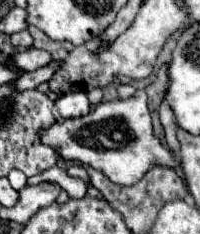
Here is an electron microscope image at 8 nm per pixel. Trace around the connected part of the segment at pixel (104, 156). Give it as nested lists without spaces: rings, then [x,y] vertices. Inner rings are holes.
[[[137,89],[129,99],[99,103],[85,117],[55,121],[51,127],[41,131],[41,143],[53,147],[65,161],[79,161],[81,165],[105,173],[105,177],[115,185],[135,185],[151,169],[151,165],[175,165],[173,153],[161,147],[161,143],[153,137],[147,93],[143,89]]]

